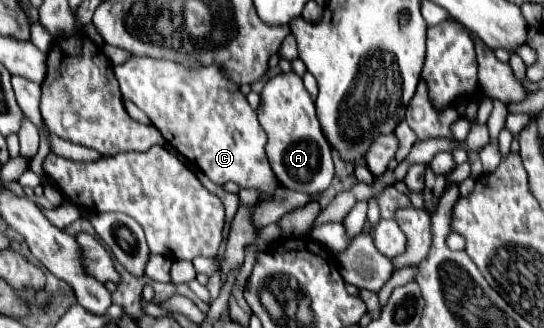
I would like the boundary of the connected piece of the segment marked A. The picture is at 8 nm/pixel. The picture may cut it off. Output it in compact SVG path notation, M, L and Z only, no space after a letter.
M281 73L269 79L261 91L261 105L257 115L261 127L269 135L265 153L279 183L291 191L307 195L325 191L333 181L331 147L321 133L315 105L303 87L303 79L297 73Z

